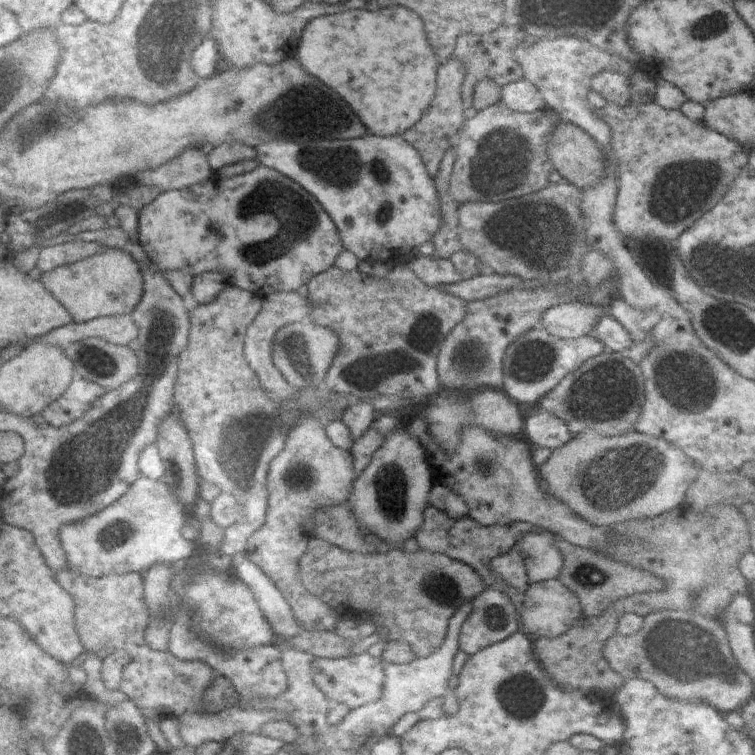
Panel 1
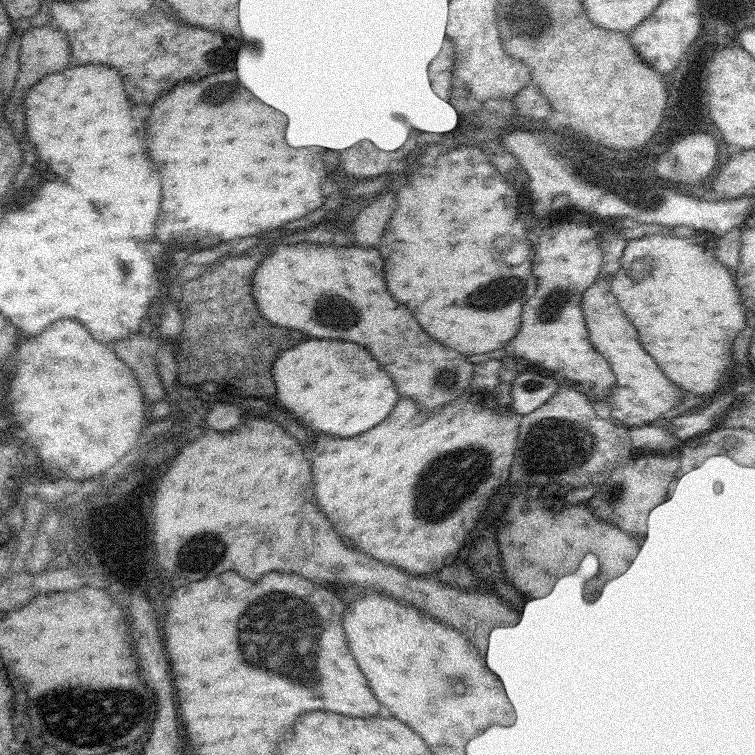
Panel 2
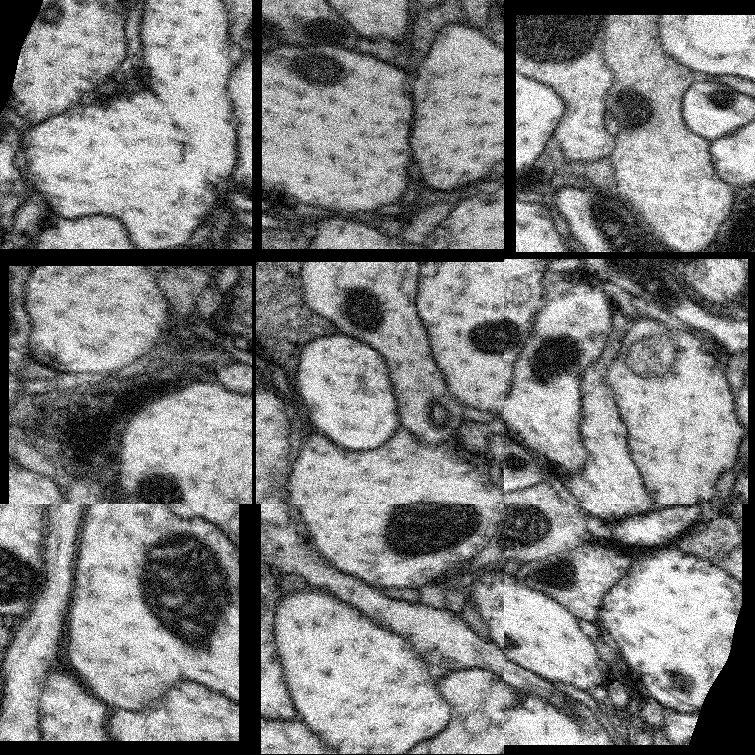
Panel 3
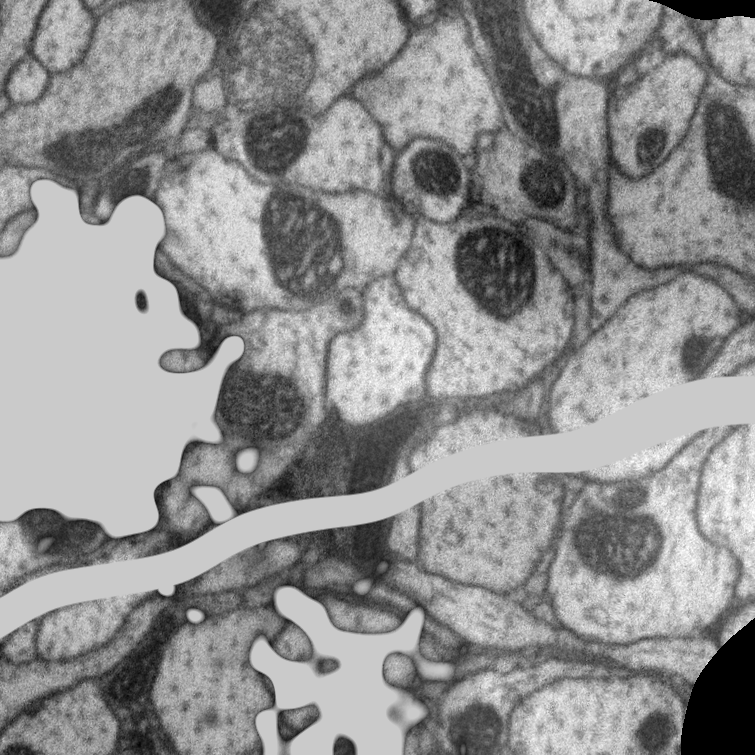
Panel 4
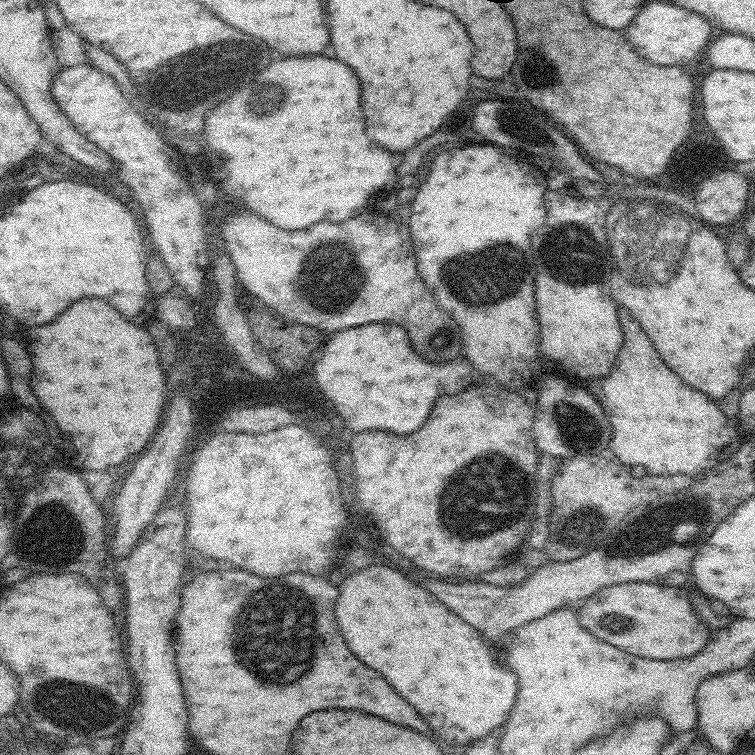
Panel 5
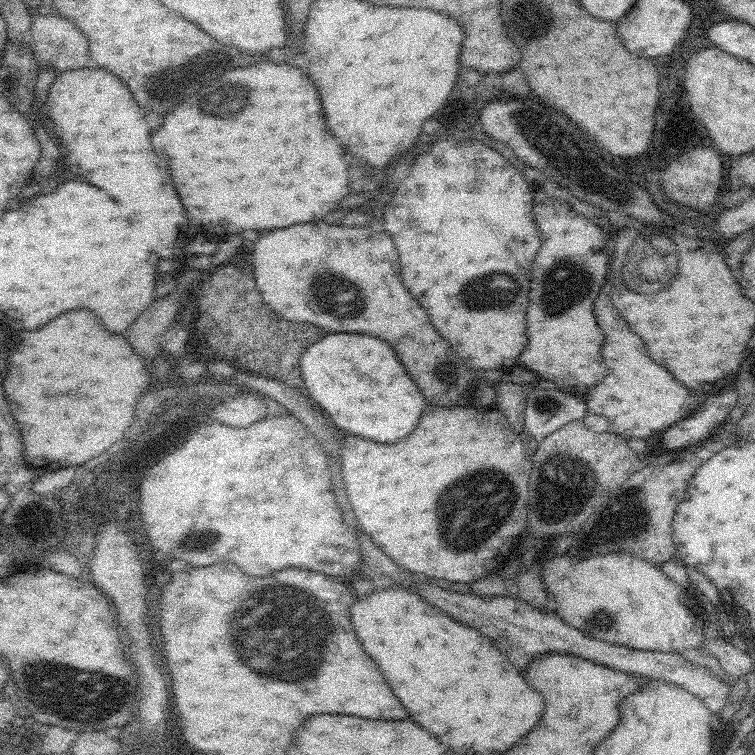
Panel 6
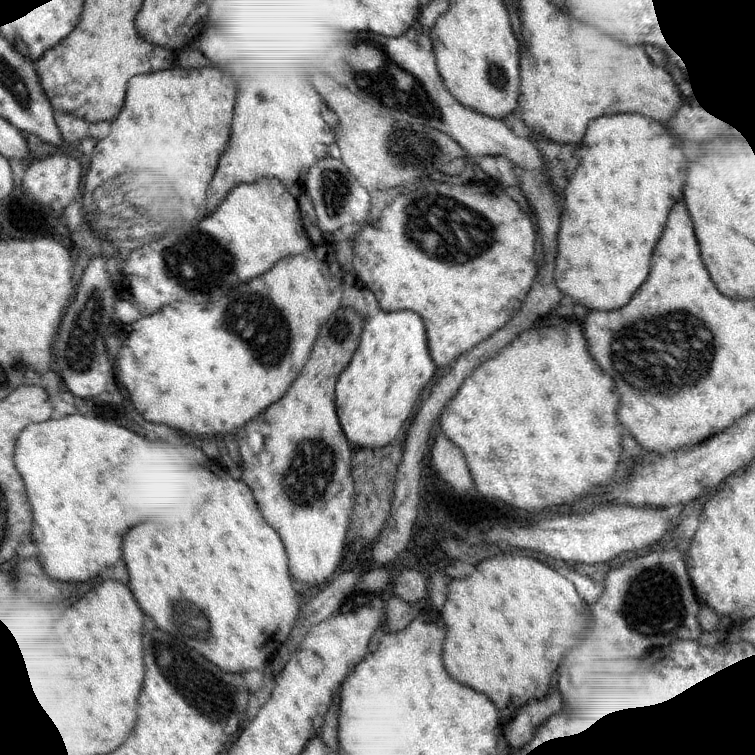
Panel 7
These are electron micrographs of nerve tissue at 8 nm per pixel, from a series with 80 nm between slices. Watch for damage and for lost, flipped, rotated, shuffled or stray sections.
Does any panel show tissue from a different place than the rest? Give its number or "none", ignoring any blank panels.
1

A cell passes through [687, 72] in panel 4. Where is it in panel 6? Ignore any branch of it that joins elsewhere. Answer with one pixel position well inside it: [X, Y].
[625, 601]

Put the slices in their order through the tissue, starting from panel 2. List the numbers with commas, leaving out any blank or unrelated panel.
2, 3, 6, 7, 5, 4

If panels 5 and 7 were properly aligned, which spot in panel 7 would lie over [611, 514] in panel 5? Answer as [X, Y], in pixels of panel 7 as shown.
[388, 124]

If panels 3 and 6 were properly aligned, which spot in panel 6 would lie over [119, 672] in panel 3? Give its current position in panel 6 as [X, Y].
[241, 738]

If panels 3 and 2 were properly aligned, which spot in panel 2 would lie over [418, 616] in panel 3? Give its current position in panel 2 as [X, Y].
[467, 600]

